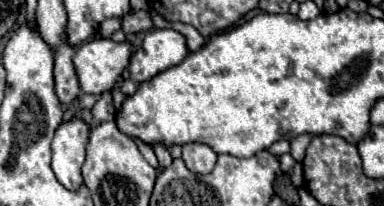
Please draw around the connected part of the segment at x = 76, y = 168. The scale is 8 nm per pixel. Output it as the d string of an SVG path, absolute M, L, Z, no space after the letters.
M82 118L62 122L52 140L52 170L60 184L68 190L82 186L80 168L84 164L90 128Z

